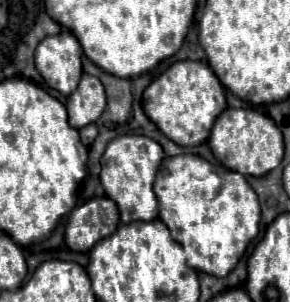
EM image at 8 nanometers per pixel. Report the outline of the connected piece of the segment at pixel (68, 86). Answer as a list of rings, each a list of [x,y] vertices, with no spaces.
[[[70,31],[46,37],[40,41],[34,63],[42,79],[56,91],[70,95],[82,77],[82,49]]]

